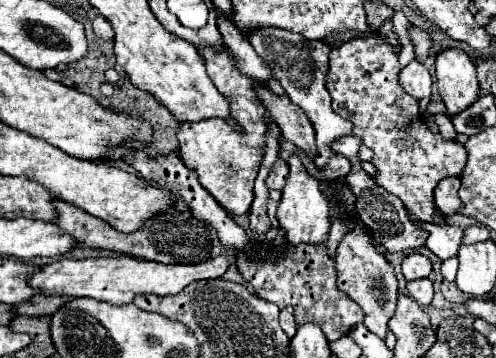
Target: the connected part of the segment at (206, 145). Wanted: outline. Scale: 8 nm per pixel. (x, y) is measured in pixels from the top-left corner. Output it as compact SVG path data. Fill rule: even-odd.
M203 51L203 59L207 61L207 75L213 79L215 87L231 99L231 117L243 127L243 133L227 125L223 119L205 119L199 123L179 125L179 153L187 167L195 169L199 175L199 183L217 199L217 203L231 215L245 215L251 209L253 201L253 181L257 177L263 145L265 145L265 109L259 103L255 91L251 89L251 79L241 75L229 53Z

